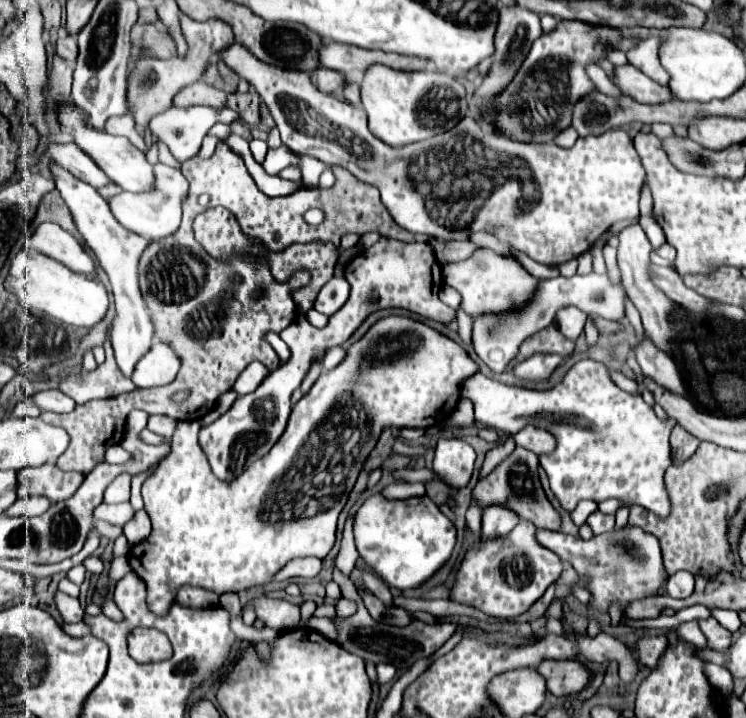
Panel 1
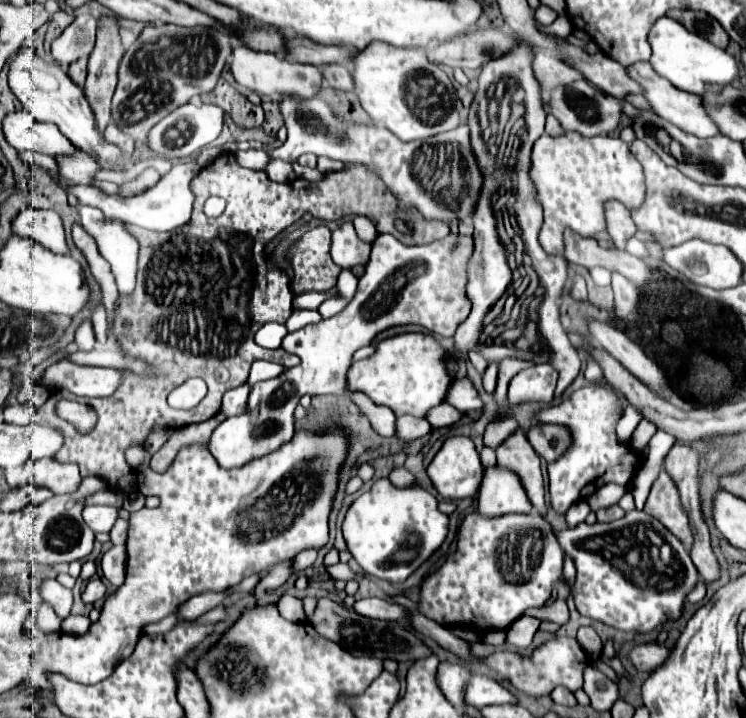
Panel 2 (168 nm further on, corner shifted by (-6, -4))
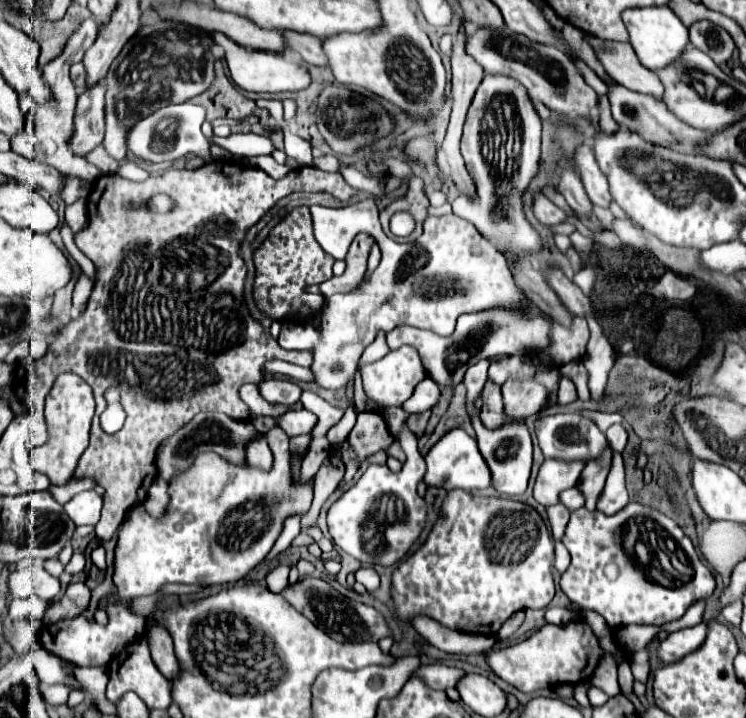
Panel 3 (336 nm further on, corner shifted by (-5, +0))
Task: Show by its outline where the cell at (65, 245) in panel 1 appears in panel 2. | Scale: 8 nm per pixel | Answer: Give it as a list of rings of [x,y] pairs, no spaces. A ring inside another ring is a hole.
[[[27,205],[23,211],[15,215],[15,219],[11,221],[11,229],[15,235],[35,239],[43,247],[49,247],[51,251],[69,253],[61,217],[51,209],[39,209]]]

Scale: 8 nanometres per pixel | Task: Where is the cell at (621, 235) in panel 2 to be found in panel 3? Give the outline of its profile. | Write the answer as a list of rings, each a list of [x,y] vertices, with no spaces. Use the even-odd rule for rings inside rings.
[[[582,145],[578,147],[576,151],[576,163],[580,167],[580,173],[582,173],[582,183],[584,183],[584,189],[590,197],[590,201],[598,207],[610,207],[610,203],[614,201],[610,191],[608,191],[608,179],[604,179],[604,173],[600,171],[596,159],[594,159],[594,153],[590,151],[588,145]]]

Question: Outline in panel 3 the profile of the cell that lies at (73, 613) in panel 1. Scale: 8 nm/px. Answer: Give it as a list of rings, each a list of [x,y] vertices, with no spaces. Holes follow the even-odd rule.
[[[44,567],[16,569],[14,573],[10,573],[8,585],[12,597],[30,597],[32,593],[36,593],[44,601],[52,603],[60,595],[60,581],[44,571]]]

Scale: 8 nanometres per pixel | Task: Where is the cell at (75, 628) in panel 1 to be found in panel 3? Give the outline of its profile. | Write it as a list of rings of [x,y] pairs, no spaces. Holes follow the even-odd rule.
[[[32,595],[28,599],[12,599],[10,607],[8,607],[8,615],[12,619],[36,619],[36,621],[44,621],[44,613],[48,609],[48,603],[42,601],[40,597]]]

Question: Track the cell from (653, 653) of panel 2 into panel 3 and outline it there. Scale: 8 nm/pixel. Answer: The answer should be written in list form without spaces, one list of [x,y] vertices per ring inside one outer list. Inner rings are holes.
[[[698,623],[694,627],[686,627],[676,633],[670,633],[664,641],[658,643],[656,655],[666,665],[674,663],[684,655],[692,653],[694,649],[698,649],[704,643],[704,639],[706,639],[706,625]]]

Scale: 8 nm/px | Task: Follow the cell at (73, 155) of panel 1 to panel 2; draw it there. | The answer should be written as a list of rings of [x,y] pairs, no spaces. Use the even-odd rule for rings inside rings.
[[[25,109],[3,117],[3,135],[17,151],[37,151],[51,157],[73,151],[69,139],[53,123],[39,123]]]

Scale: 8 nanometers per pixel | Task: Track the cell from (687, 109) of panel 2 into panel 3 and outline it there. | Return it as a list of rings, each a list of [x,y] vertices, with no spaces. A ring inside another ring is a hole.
[[[588,37],[588,39],[590,39],[590,45],[594,47],[598,59],[602,61],[606,73],[616,83],[628,87],[630,91],[652,95],[656,101],[662,101],[664,85],[660,83],[656,73],[652,73],[644,65],[640,65],[640,61],[636,59],[636,53],[632,51],[632,45],[604,41],[598,37]]]

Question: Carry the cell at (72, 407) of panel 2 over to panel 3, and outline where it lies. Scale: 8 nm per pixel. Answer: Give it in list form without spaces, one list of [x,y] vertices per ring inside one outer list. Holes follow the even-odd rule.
[[[62,373],[52,391],[46,397],[46,423],[48,423],[48,431],[50,431],[50,441],[44,447],[36,447],[30,453],[30,467],[34,471],[40,471],[44,475],[48,475],[52,485],[66,485],[76,471],[76,463],[80,459],[80,455],[84,453],[84,449],[88,447],[88,439],[90,439],[90,423],[94,417],[94,395],[92,389],[78,377],[72,373]]]

